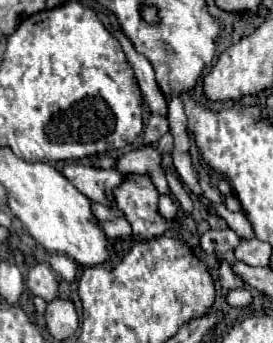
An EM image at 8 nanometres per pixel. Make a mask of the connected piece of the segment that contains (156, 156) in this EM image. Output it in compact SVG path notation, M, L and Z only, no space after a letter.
M164 134L162 140L154 146L144 146L142 150L132 150L128 154L122 154L118 156L116 164L114 164L114 170L120 172L120 174L130 174L130 172L136 172L136 174L150 174L154 185L156 186L160 194L169 194L170 188L165 177L162 174L160 168L160 154L164 152L170 152L174 146L174 140L172 140L172 134Z

